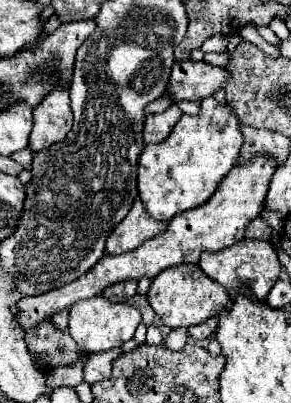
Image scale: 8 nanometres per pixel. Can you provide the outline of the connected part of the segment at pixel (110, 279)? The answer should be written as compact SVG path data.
M257 156L251 162L235 164L233 170L221 180L217 192L199 208L187 210L185 214L177 214L165 230L165 234L159 234L157 238L149 238L149 242L143 242L137 250L109 256L105 254L89 274L83 274L77 278L77 282L69 282L57 290L45 292L41 296L21 298L17 302L17 324L21 324L21 330L29 330L31 326L37 326L45 320L51 320L53 314L71 308L77 300L93 298L101 294L107 286L113 286L117 282L125 280L141 280L141 278L155 278L161 270L177 266L177 264L197 264L201 252L205 250L221 250L227 246L233 246L245 238L245 228L249 222L253 222L261 210L265 208L265 198L269 190L271 176L275 172L275 160Z

